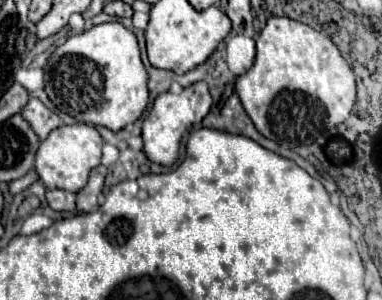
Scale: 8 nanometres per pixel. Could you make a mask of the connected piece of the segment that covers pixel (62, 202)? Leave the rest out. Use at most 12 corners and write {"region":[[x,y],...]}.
{"region":[[49,190],[47,204],[59,212],[75,210],[75,194]]}

